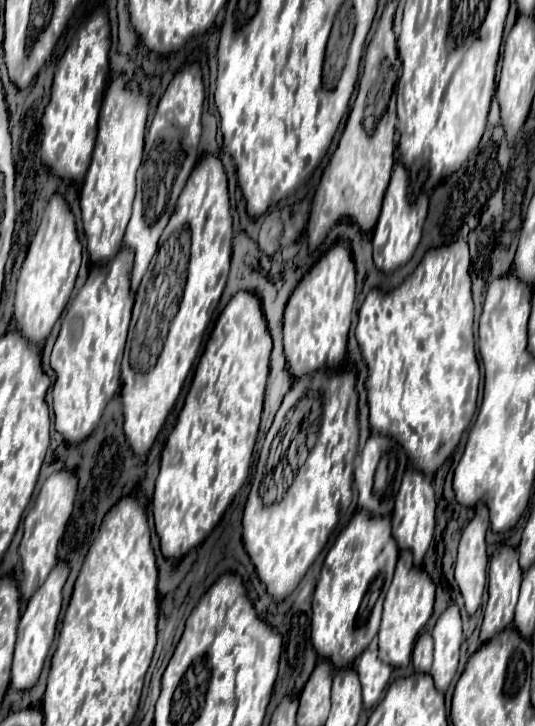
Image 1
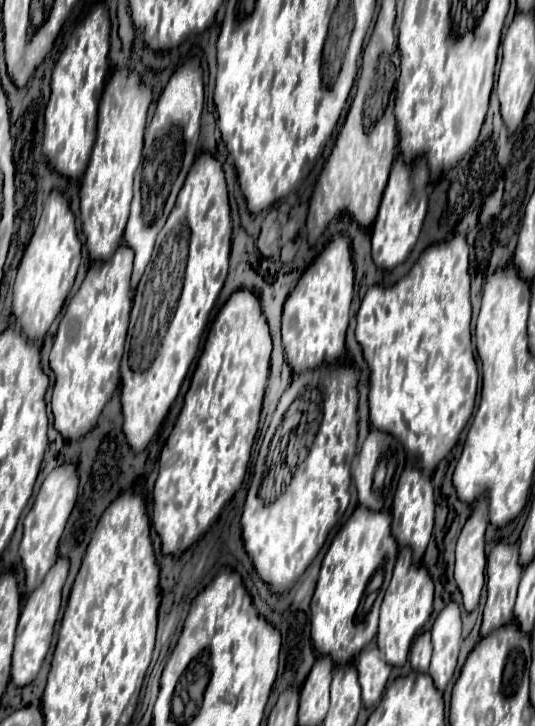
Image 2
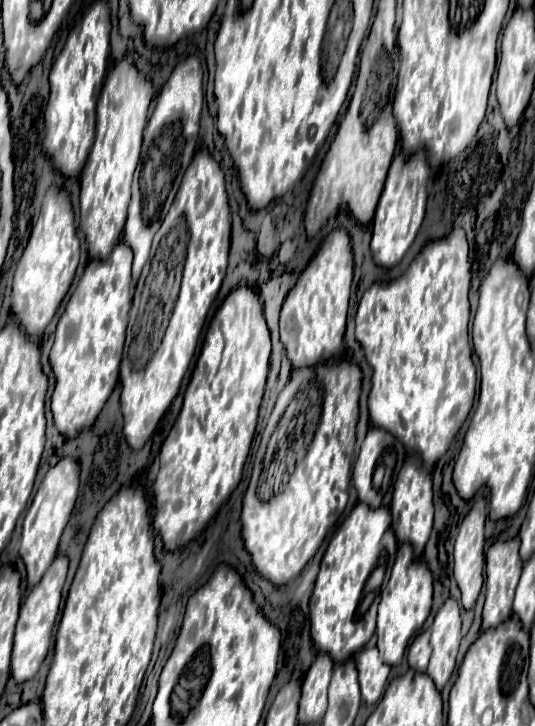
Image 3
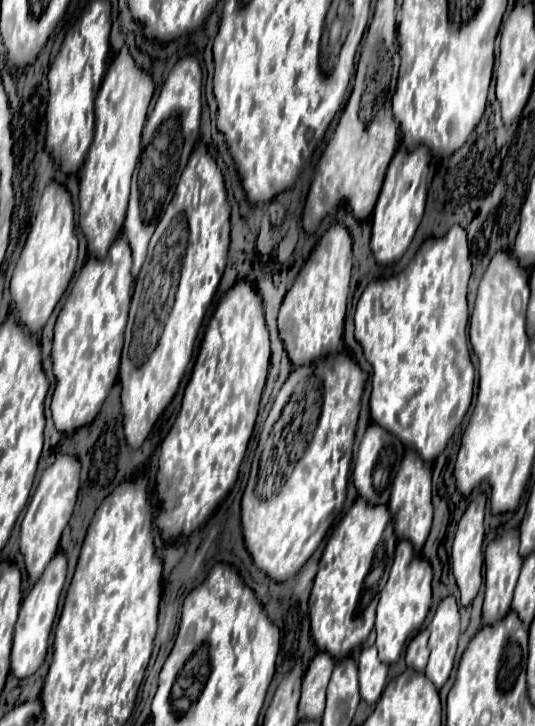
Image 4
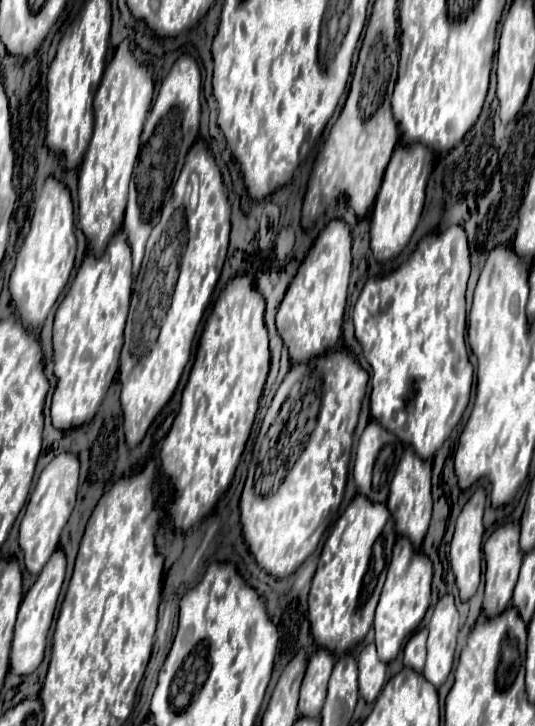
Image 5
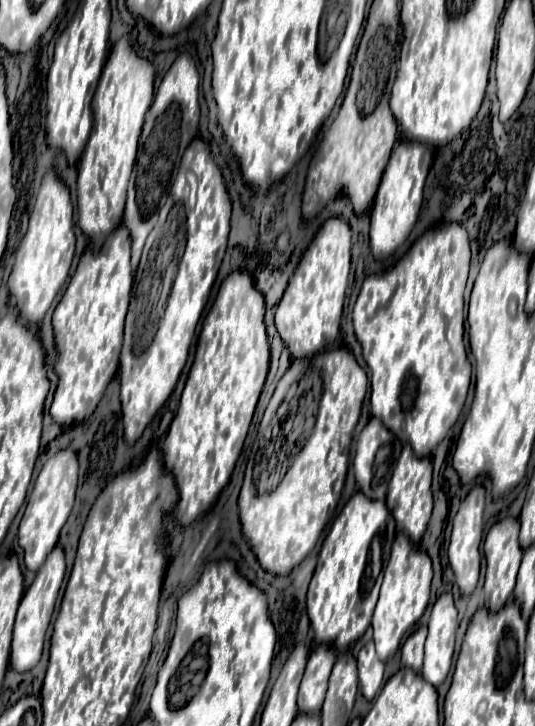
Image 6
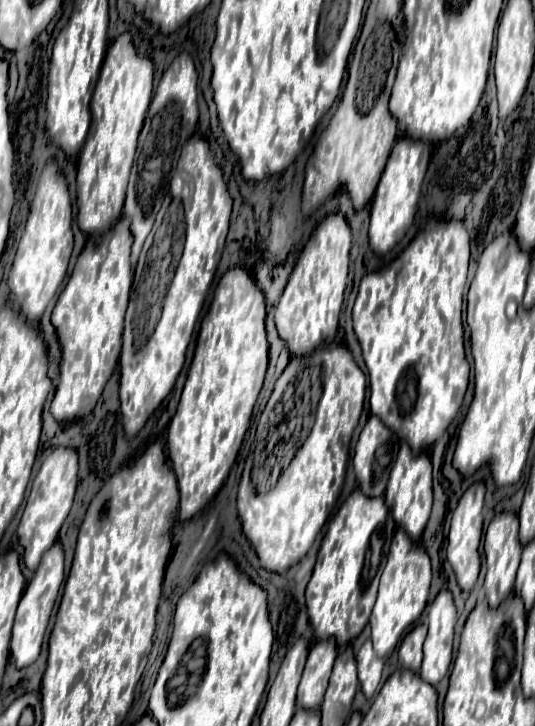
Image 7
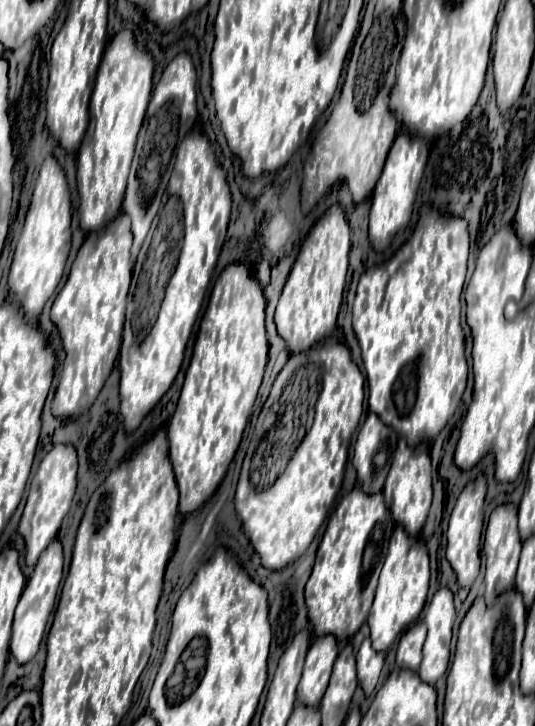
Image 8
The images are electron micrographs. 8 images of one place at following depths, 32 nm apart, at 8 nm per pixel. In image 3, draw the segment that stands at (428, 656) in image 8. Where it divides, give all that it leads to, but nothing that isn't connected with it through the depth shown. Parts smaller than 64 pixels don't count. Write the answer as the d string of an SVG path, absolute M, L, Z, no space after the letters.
M448 598L432 626L430 626L430 646L432 646L432 656L426 674L434 680L436 688L442 690L444 684L450 680L454 666L456 666L456 654L458 654L458 644L460 644L460 610L458 602L454 598Z

